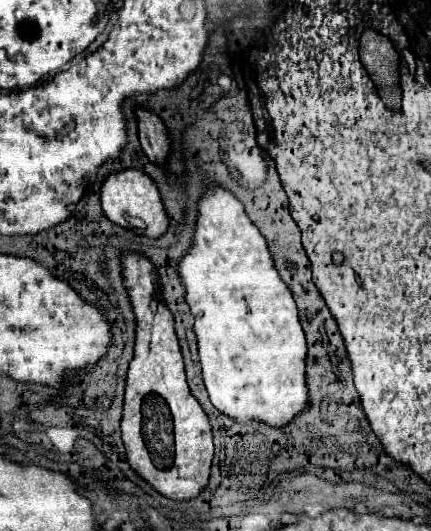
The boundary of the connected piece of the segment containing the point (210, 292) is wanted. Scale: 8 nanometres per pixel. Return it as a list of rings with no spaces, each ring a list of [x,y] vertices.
[[[210,185],[206,189],[206,195],[200,201],[200,215],[198,215],[198,223],[196,223],[196,233],[194,233],[194,245],[188,251],[188,255],[180,261],[180,277],[182,283],[186,287],[186,301],[192,309],[192,315],[196,319],[194,323],[194,333],[198,337],[198,351],[200,351],[200,363],[202,363],[202,377],[204,377],[204,385],[208,389],[210,401],[212,405],[224,413],[226,417],[234,419],[236,423],[266,423],[270,427],[284,427],[288,425],[298,413],[302,413],[306,407],[310,407],[310,397],[308,397],[308,387],[306,387],[306,355],[308,355],[308,345],[306,345],[306,335],[302,331],[300,325],[300,317],[298,317],[298,307],[296,301],[292,297],[290,287],[282,281],[282,277],[278,275],[276,267],[274,267],[274,259],[268,251],[268,243],[262,237],[262,233],[258,231],[258,227],[254,227],[254,223],[248,219],[244,205],[226,189]]]

